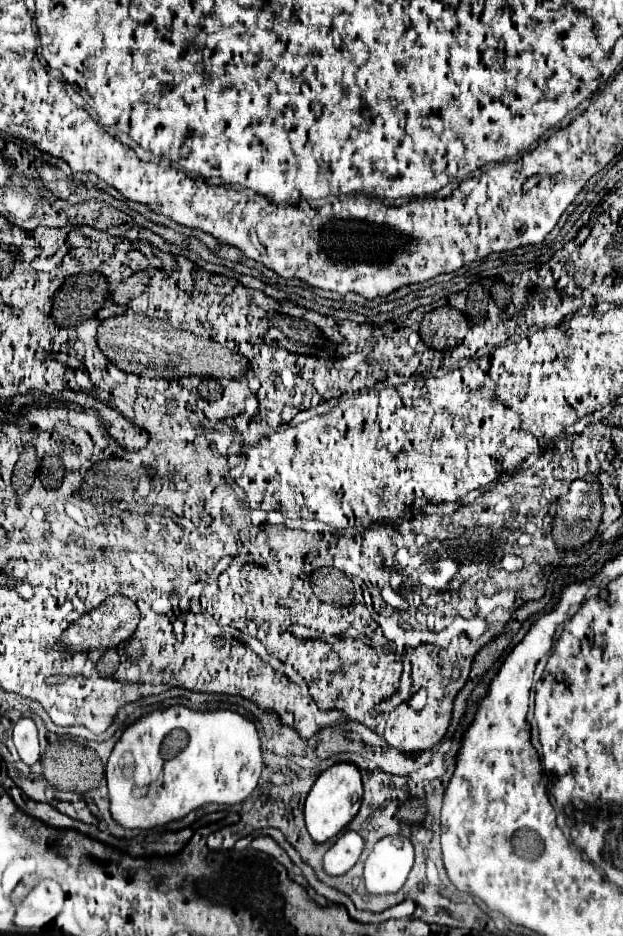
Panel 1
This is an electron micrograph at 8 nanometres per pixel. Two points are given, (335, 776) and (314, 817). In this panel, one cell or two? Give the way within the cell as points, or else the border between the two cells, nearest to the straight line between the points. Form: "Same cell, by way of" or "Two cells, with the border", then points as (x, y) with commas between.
Same cell, by way of (326, 796)

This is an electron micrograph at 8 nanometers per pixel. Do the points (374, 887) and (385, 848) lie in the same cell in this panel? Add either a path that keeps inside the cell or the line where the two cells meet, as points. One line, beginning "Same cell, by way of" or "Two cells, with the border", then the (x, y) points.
Same cell, by way of (379, 868)

